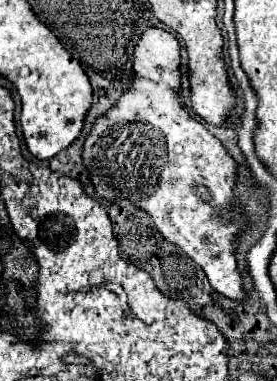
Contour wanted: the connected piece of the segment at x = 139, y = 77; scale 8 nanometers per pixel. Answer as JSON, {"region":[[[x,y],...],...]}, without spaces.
{"region":[[[147,29],[141,37],[141,43],[135,47],[135,79],[129,81],[129,89],[117,101],[117,107],[109,109],[103,117],[99,117],[93,125],[91,135],[83,147],[83,165],[91,173],[91,181],[99,197],[107,199],[117,193],[125,193],[125,189],[133,189],[133,179],[141,179],[137,183],[137,191],[141,197],[153,197],[153,205],[145,205],[145,211],[153,217],[153,223],[161,231],[161,235],[179,245],[195,263],[201,265],[205,271],[211,287],[233,299],[245,301],[247,295],[243,291],[241,273],[237,269],[235,259],[235,243],[241,231],[247,225],[243,213],[231,213],[233,203],[233,185],[237,179],[239,165],[233,157],[225,151],[221,141],[213,137],[197,119],[189,115],[189,111],[179,101],[181,89],[181,55],[179,55],[179,41],[165,29]]]}

